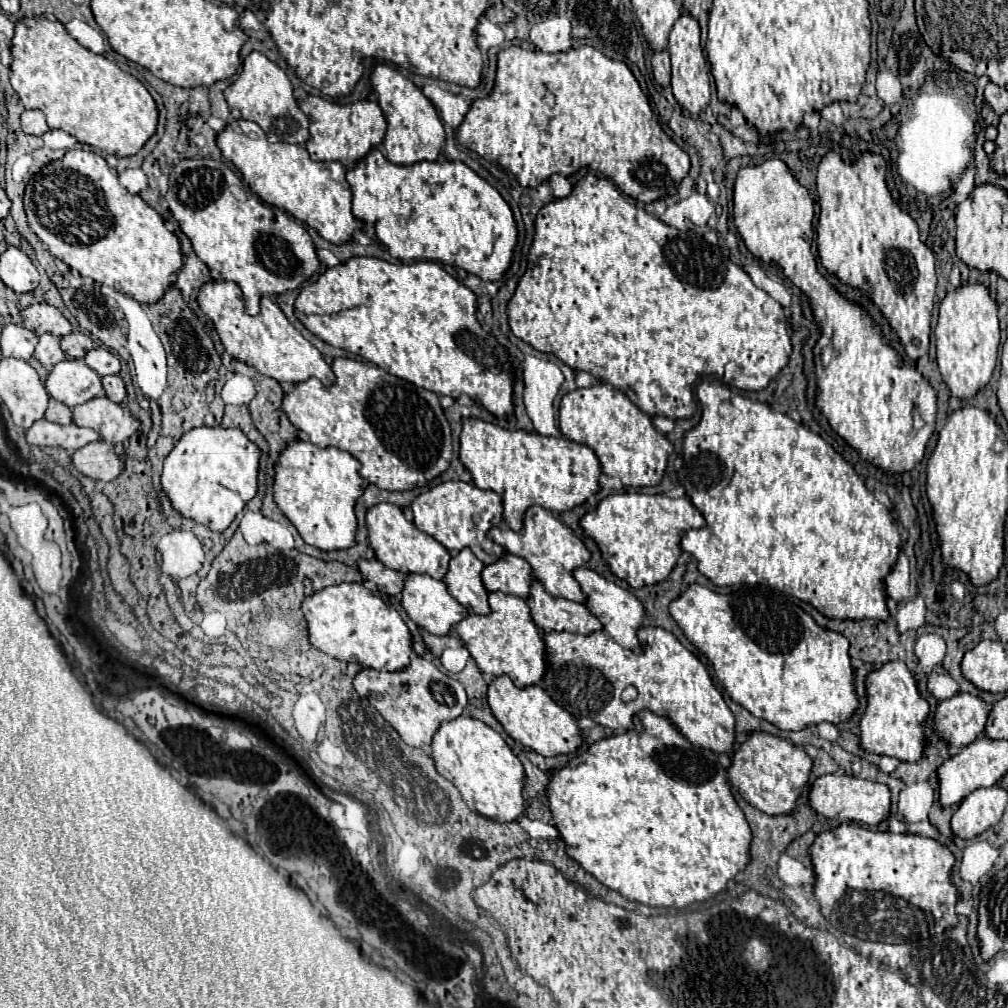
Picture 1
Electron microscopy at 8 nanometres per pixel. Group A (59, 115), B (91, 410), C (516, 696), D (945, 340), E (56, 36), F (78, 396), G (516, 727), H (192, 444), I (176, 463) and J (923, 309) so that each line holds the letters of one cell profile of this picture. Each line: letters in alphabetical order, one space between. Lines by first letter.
A E
B
C G
D
F
H I
J

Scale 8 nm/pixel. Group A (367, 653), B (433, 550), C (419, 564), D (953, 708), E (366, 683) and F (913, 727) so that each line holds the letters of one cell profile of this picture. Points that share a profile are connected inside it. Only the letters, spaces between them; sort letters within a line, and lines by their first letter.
A
B C
D
E
F

